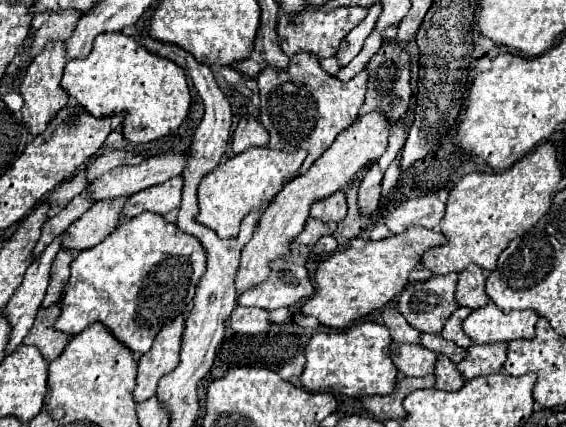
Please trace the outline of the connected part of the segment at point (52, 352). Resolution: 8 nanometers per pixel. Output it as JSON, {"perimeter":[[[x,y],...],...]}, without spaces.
{"perimeter":[[[59,304],[41,308],[37,312],[33,328],[23,338],[23,344],[39,346],[39,350],[43,350],[43,356],[45,356],[47,362],[55,360],[65,350],[65,346],[67,346],[67,342],[71,338],[67,332],[61,332],[61,330],[55,328],[55,320],[59,318],[59,314],[61,314]]]}

